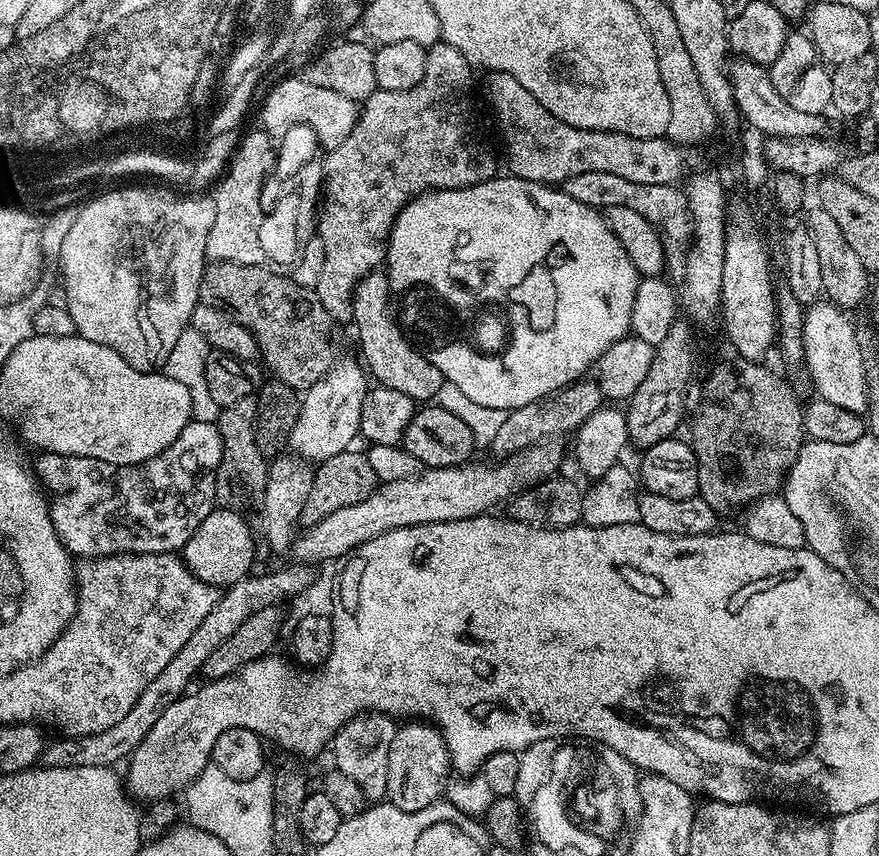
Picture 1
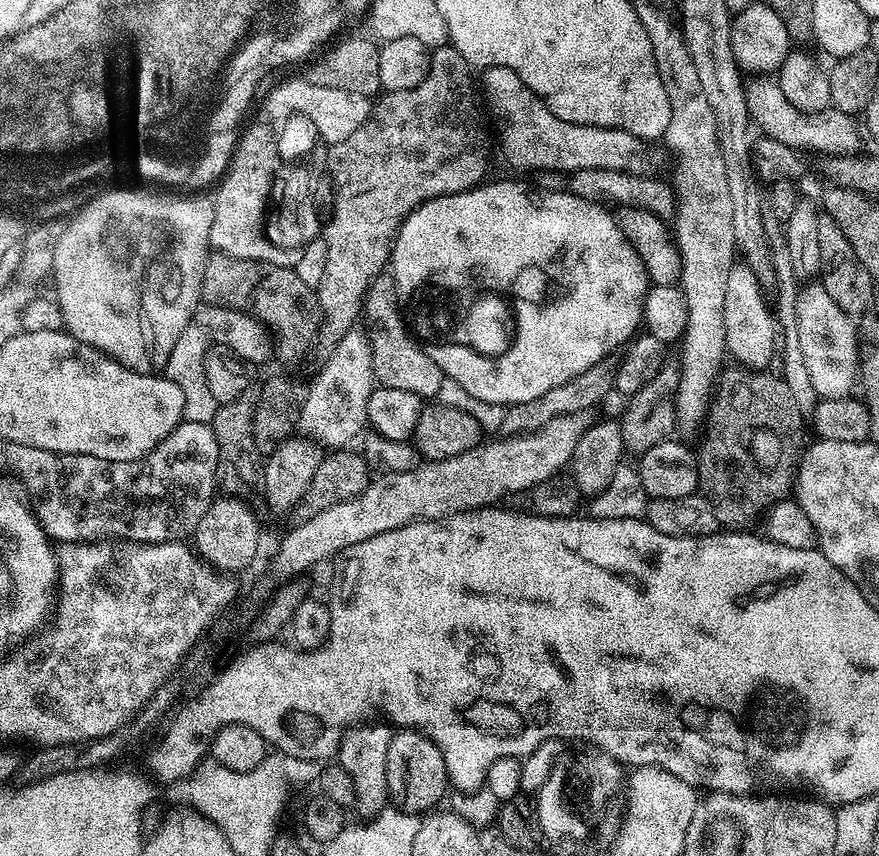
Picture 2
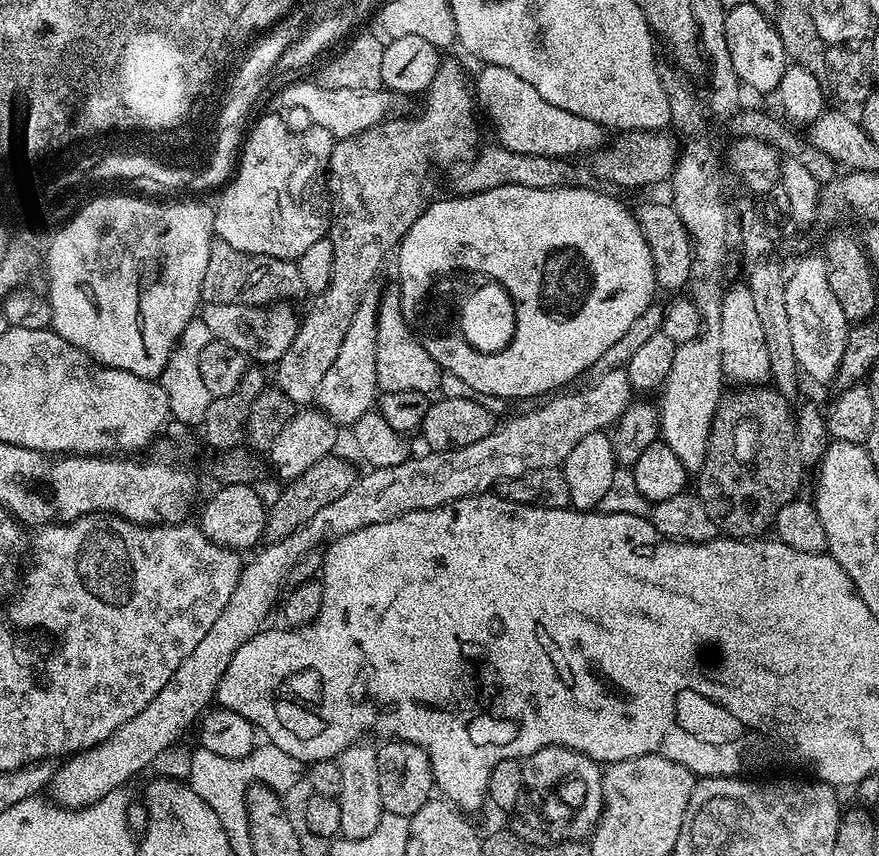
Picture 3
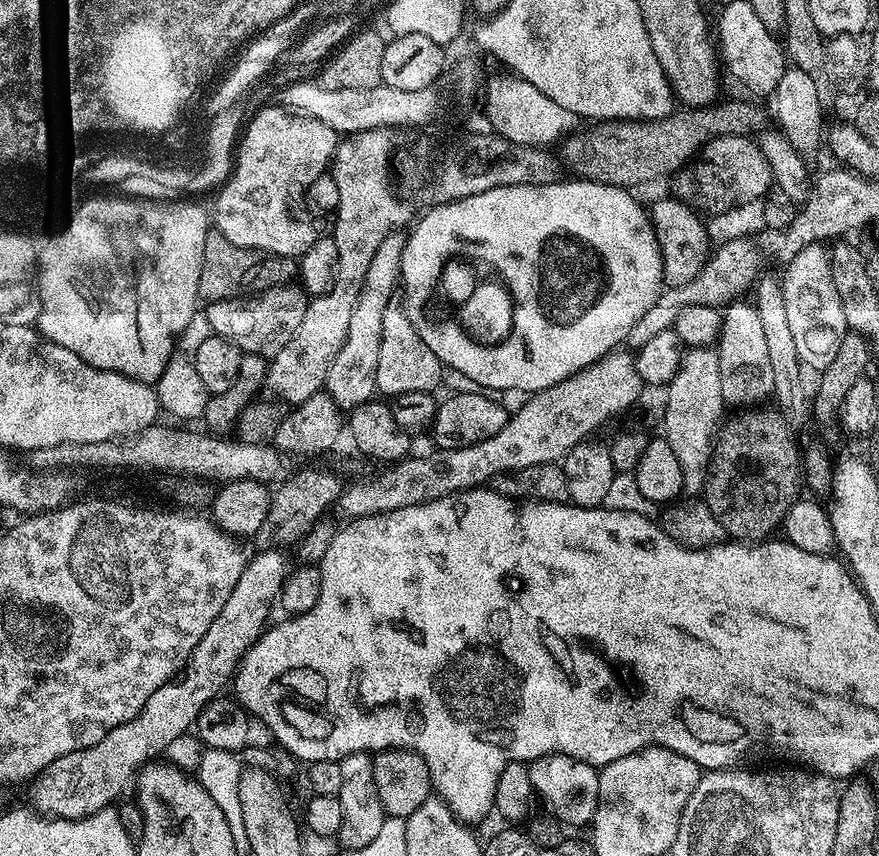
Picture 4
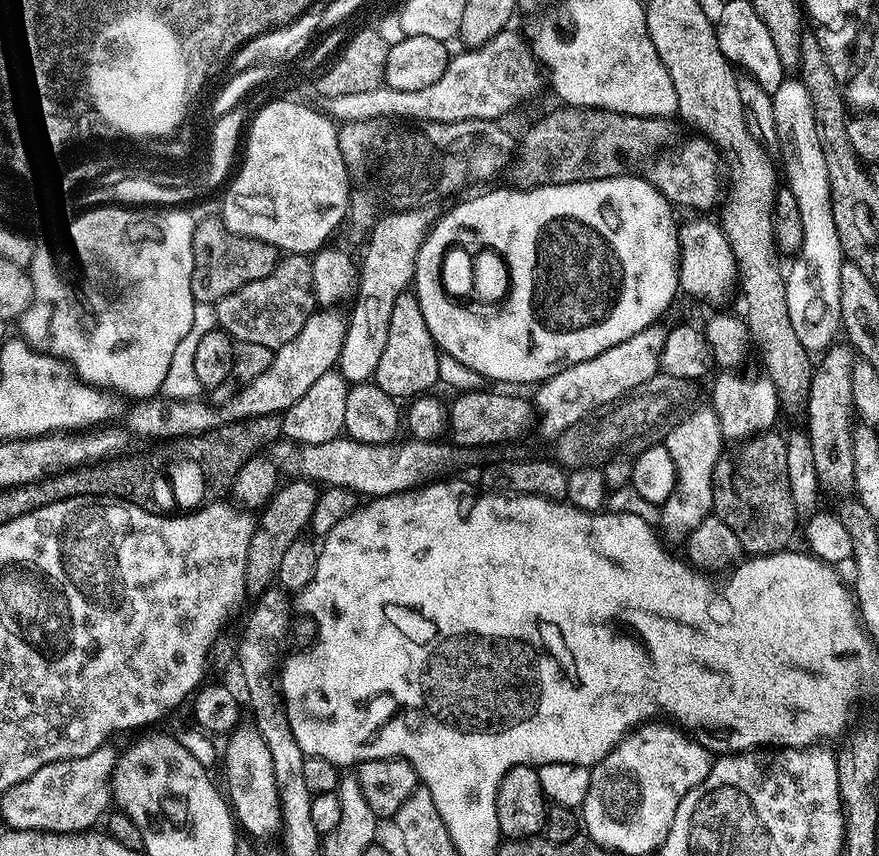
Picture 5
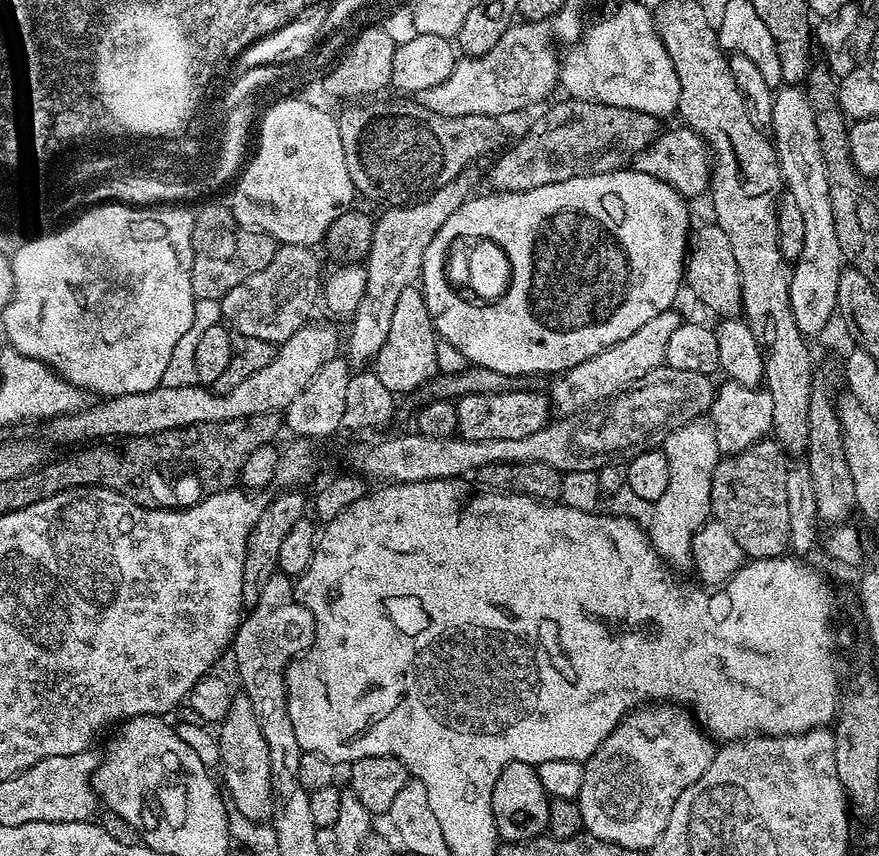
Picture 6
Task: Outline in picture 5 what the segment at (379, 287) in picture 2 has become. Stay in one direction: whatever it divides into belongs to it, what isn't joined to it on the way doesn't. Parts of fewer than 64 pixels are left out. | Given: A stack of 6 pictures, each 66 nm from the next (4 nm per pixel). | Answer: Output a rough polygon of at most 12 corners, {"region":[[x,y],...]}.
{"region":[[415,291],[394,302],[374,383],[394,398],[431,393],[441,355]]}

